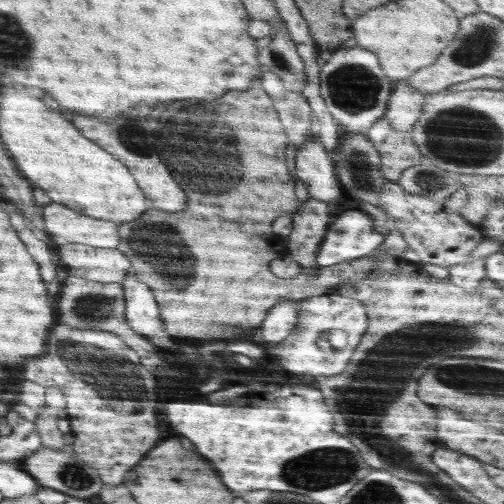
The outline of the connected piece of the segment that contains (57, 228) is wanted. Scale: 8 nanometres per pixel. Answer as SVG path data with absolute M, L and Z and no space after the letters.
M56 202L47 204L43 214L44 228L54 236L62 236L62 242L86 244L97 249L116 249L120 242L118 223L84 216Z

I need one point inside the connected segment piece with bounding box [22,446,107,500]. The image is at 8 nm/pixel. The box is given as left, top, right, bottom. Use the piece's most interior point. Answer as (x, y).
(53, 468)

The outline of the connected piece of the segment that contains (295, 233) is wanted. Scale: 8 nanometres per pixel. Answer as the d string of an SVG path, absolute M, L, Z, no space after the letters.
M308 197L293 217L293 227L288 234L288 250L290 256L306 270L314 270L309 275L319 271L314 252L320 248L329 228L329 210L325 202Z

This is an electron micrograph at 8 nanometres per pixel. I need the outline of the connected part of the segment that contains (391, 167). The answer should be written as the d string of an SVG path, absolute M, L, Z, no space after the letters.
M389 132L386 140L376 147L382 156L382 174L386 180L396 182L402 170L422 163L421 152L406 132Z

